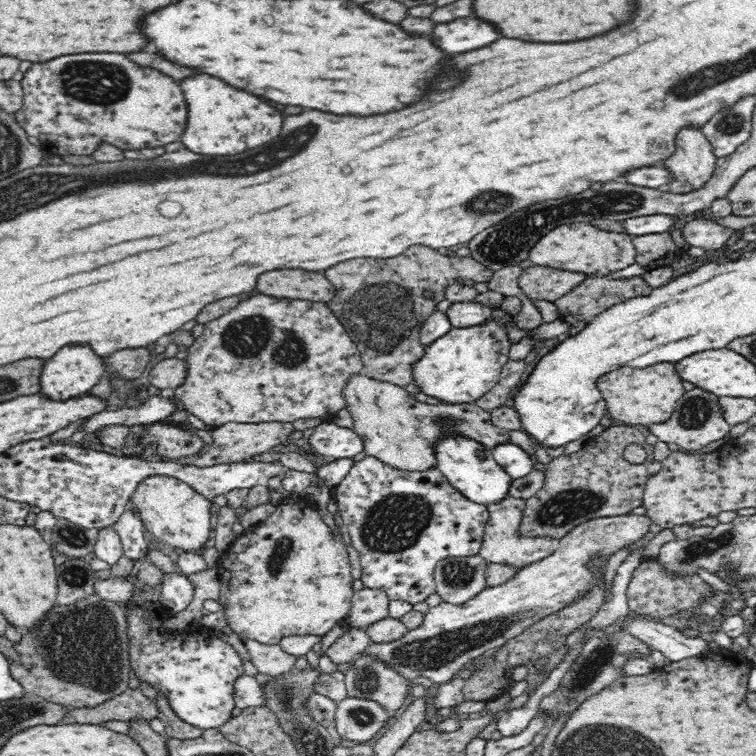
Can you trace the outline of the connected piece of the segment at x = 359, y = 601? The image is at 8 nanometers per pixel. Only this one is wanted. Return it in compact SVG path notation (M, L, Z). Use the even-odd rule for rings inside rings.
M362 588L353 592L349 611L350 625L357 628L368 628L370 624L378 622L381 618L388 617L388 596L379 589Z

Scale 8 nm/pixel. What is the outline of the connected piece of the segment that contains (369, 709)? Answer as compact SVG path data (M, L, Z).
M349 697L337 704L333 721L341 738L364 743L384 726L389 715L374 701Z

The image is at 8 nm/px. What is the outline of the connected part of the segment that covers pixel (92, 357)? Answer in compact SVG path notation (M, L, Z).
M88 344L62 346L52 358L43 362L40 375L41 393L57 401L88 393L104 377L106 371L105 360L105 357L96 355L95 350L92 350Z

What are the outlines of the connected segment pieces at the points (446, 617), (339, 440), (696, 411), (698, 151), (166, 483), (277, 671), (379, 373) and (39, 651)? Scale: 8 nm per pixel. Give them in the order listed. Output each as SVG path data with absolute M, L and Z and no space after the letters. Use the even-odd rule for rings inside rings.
M616 515L588 519L568 531L564 537L559 538L559 545L551 555L516 572L514 577L505 584L487 587L461 606L444 602L442 605L430 607L424 613L423 622L418 628L408 629L402 638L392 642L370 643L360 655L375 658L408 681L422 676L422 678L430 678L436 686L448 684L460 670L479 657L491 653L497 646L506 645L508 641L524 633L524 630L541 618L562 610L570 602L574 602L578 596L582 596L584 592L594 588L598 583L594 581L592 571L588 571L588 559L592 555L596 555L602 559L606 557L608 561L611 554L618 548L624 545L629 548L634 547L634 542L638 542L648 532L652 523L646 515Z
M323 420L309 438L310 446L320 456L346 458L356 456L363 450L363 442L351 428L338 426Z
M700 388L685 391L666 422L647 426L647 432L658 440L666 444L677 444L682 450L691 452L706 448L710 441L724 438L729 431L728 423L722 416L718 396Z
M686 128L676 138L677 152L661 166L668 167L672 182L666 190L688 194L700 190L715 173L716 157L700 129Z
M152 475L140 481L127 504L154 539L185 552L200 553L212 536L209 499L182 480L168 475Z
M247 639L244 644L248 658L258 672L277 677L294 669L296 657L284 652L280 645L264 645L250 639Z
M410 246L404 254L392 258L356 258L350 262L336 264L324 272L324 276L332 282L336 294L326 306L336 315L340 324L347 330L355 342L361 362L362 372L368 377L390 381L404 388L414 383L415 365L423 358L425 347L417 339L422 323L435 311L435 304L445 298L444 289L454 284L457 278L472 282L488 282L493 270L474 260L471 256L449 257L428 246Z
M95 592L72 604L56 603L39 620L38 626L24 629L20 640L16 644L12 643L17 659L9 659L11 677L20 683L25 694L42 696L44 700L69 709L98 706L122 694L129 688L132 676L128 610L127 603L105 600Z

